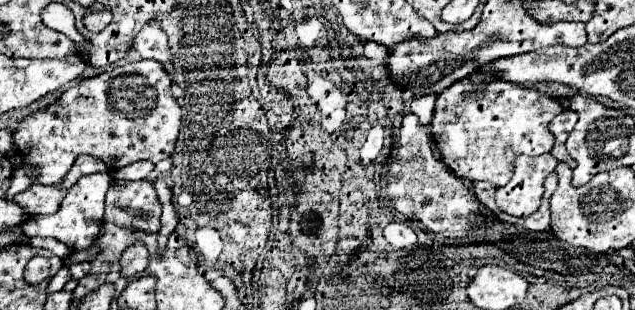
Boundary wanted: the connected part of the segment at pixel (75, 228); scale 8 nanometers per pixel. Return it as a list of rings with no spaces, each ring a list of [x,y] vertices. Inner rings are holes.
[[[89,174],[83,176],[65,196],[65,200],[61,202],[61,208],[51,214],[51,216],[31,216],[21,230],[25,232],[25,236],[49,236],[55,238],[63,244],[67,244],[71,250],[85,250],[91,246],[91,242],[97,238],[99,234],[99,224],[103,220],[103,210],[105,210],[105,192],[111,184],[111,176],[109,174]]]

